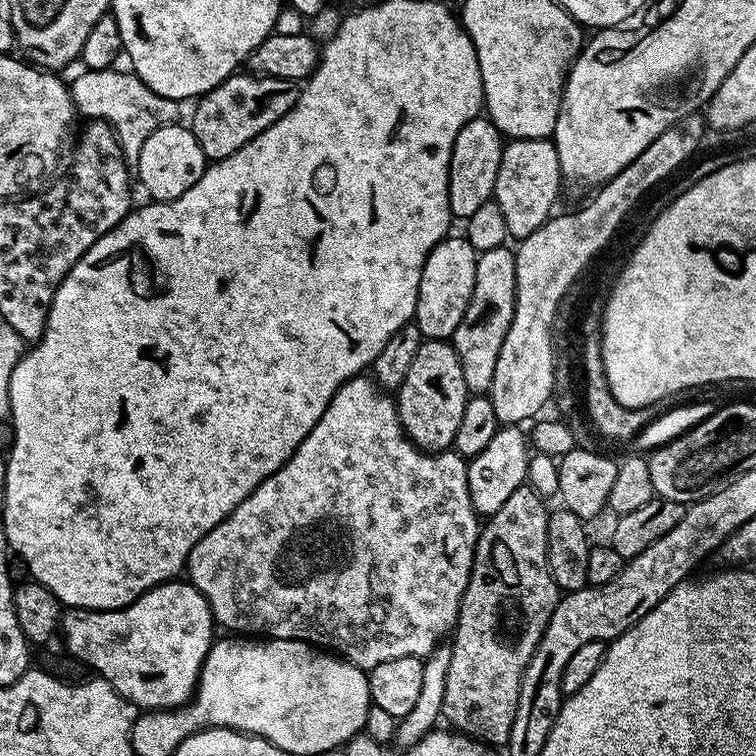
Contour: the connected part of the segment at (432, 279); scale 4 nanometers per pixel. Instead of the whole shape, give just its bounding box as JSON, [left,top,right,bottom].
[414,235,477,340]

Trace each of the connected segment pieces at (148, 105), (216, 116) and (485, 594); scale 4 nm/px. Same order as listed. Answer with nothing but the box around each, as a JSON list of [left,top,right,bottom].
[[70,67,181,166],[190,74,298,162],[442,486,562,746]]

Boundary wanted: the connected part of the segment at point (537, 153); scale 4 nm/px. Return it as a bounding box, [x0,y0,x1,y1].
[493,139,563,240]

